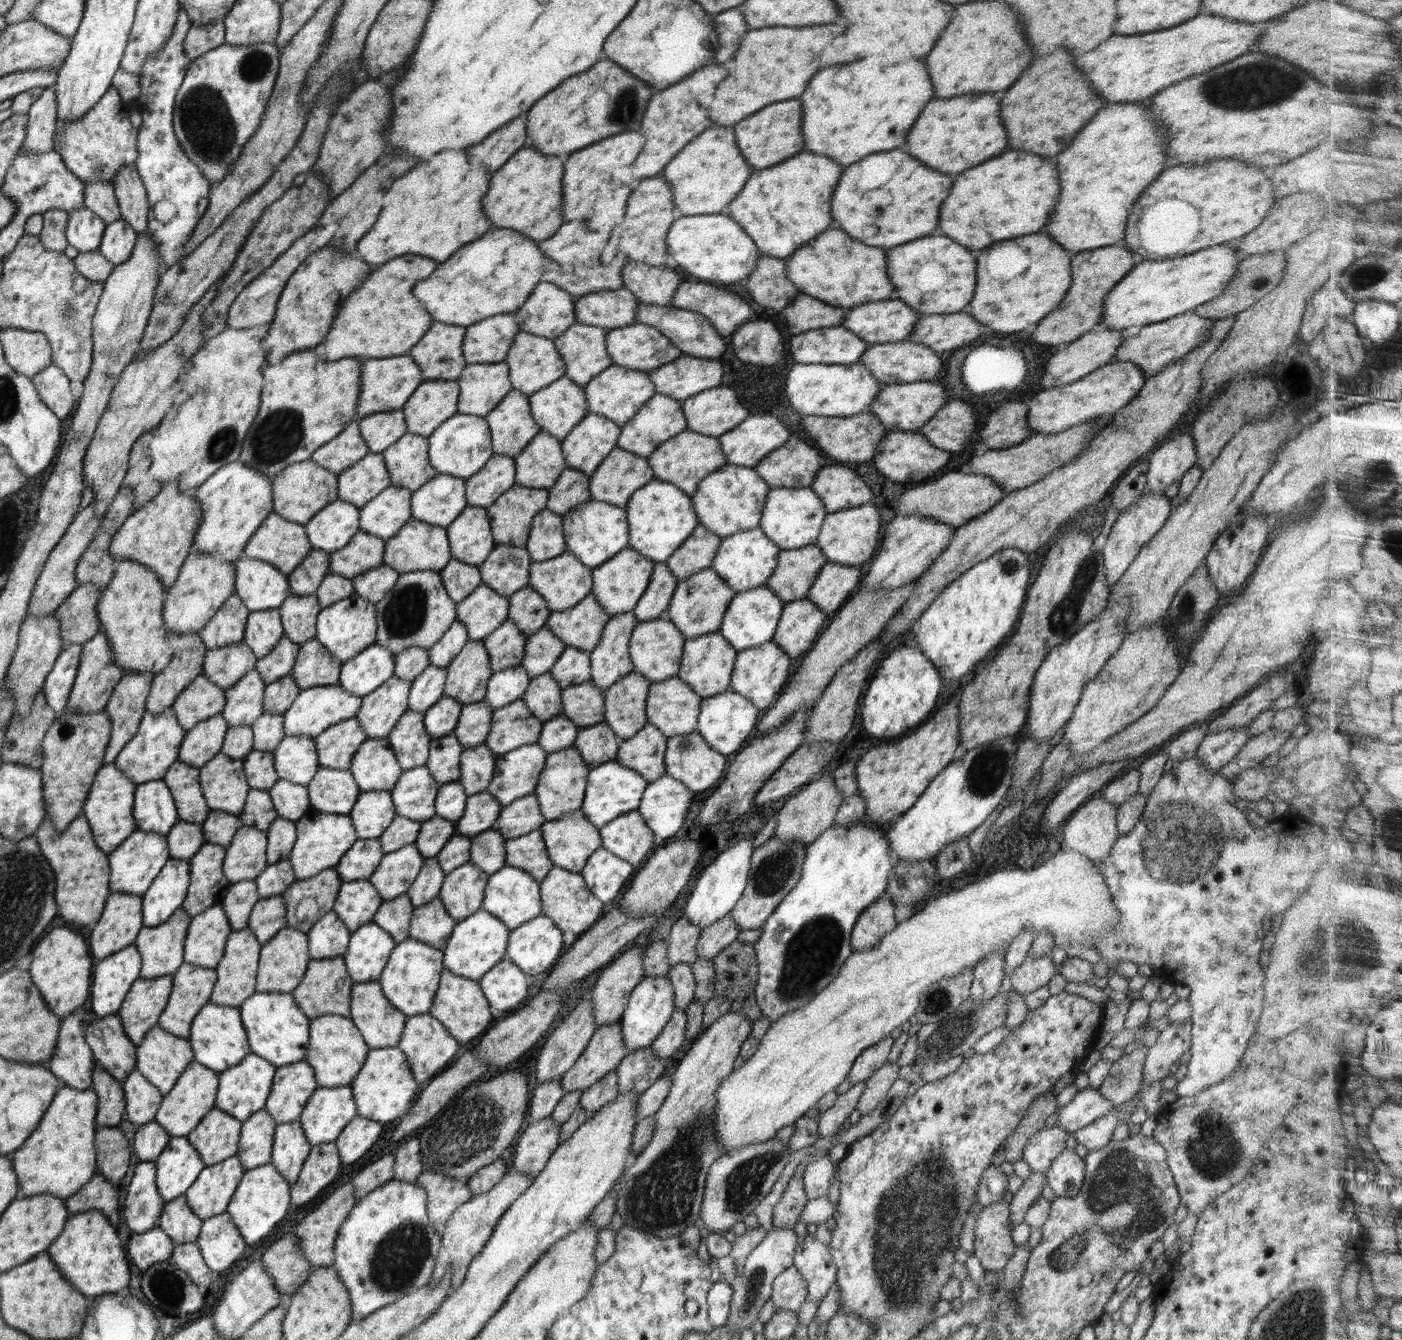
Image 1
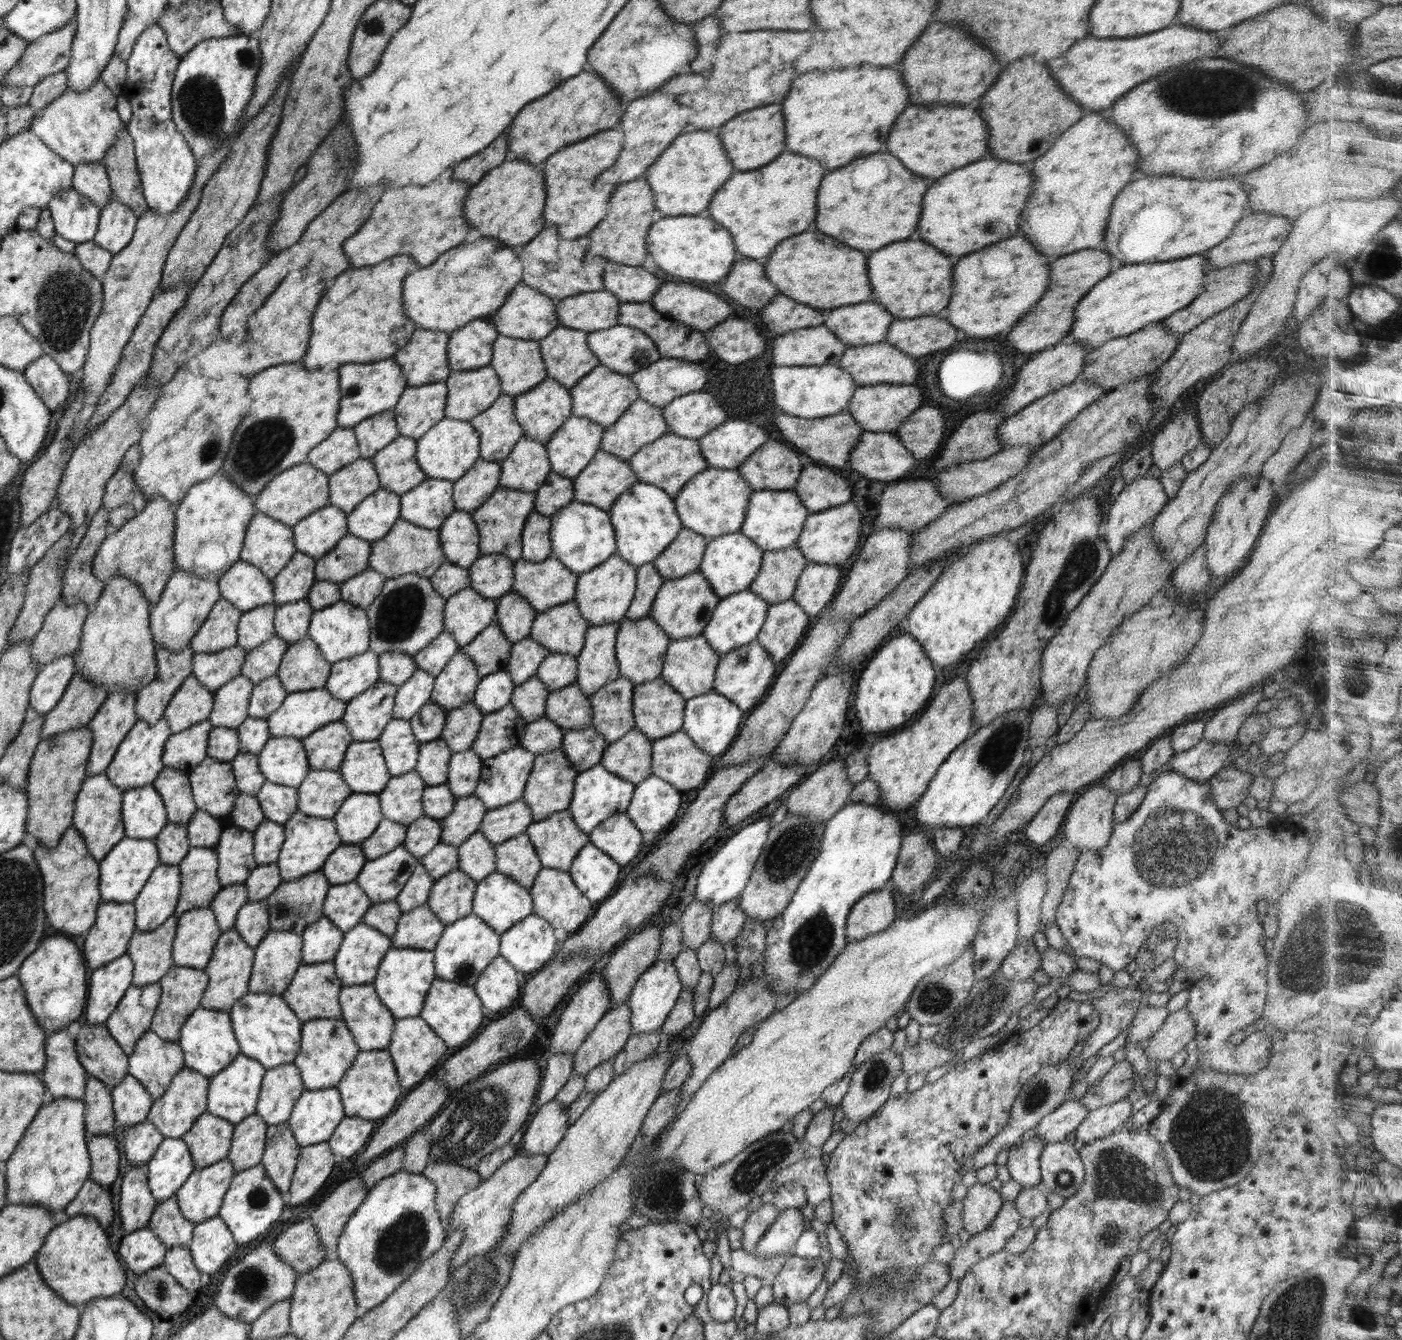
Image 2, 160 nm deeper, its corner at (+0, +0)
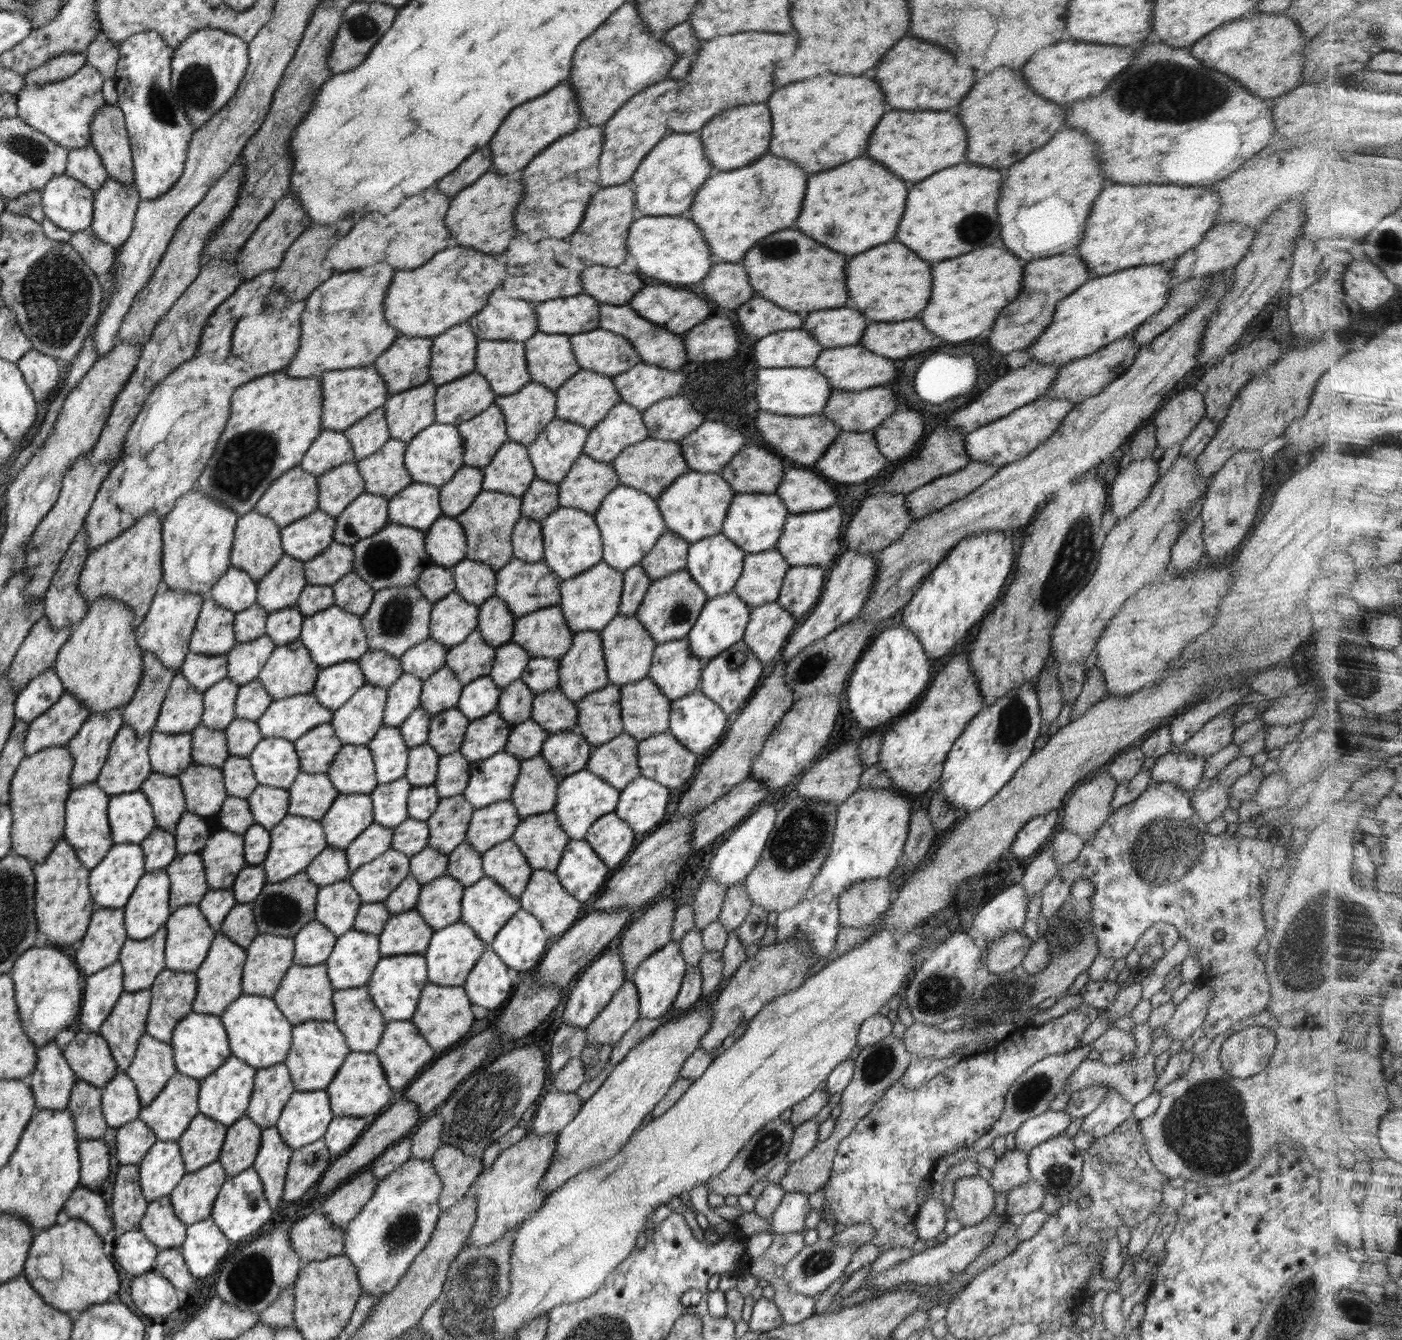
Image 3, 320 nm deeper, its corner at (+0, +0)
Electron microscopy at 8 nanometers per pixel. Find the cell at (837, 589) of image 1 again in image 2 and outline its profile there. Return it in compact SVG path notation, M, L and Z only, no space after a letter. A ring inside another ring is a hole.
M808 562L795 584L792 599L796 601L812 623L827 610L842 580L842 566Z

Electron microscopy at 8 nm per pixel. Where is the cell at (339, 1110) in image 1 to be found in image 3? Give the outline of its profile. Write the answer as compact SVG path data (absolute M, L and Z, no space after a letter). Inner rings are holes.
M326 1090L296 1091L284 1105L275 1127L282 1140L297 1149L322 1139L333 1118Z

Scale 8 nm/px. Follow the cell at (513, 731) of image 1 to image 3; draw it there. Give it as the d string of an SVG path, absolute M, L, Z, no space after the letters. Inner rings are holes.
M495 710L489 712L486 716L471 720L468 723L459 752L470 764L473 761L486 760L490 758L490 756L503 750L507 743L512 726L512 724L508 724L500 716L500 713Z

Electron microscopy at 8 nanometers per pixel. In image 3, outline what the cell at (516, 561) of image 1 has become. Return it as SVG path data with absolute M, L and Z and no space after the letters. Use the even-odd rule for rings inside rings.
M465 559L451 569L455 591L466 602L479 606L494 595L496 570L492 570L487 564Z

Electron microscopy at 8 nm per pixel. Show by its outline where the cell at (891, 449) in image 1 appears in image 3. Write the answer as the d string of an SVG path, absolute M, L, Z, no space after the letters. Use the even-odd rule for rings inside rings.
M842 431L835 441L828 445L827 451L813 464L812 469L829 481L842 484L857 484L868 481L884 470L887 458L878 450L873 431L852 432Z

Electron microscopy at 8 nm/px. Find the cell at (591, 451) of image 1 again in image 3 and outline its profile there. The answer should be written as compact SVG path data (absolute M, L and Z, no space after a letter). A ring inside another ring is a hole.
M558 418L552 419L539 433L532 444L527 445L527 451L536 479L559 483L568 476L567 472L575 463L576 458L583 454L584 443L590 429L580 424Z

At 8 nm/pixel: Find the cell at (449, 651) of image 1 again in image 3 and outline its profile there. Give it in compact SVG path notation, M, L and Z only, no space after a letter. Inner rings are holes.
M428 638L408 648L399 658L404 673L426 680L445 666L448 647Z

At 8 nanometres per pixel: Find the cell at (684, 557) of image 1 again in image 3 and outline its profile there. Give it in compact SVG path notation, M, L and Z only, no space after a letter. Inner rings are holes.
M663 532L656 546L641 561L642 568L652 581L684 569L688 562L690 546L688 541L684 541L675 532Z

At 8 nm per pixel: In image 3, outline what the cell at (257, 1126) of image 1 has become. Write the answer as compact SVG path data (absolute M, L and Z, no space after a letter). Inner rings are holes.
M244 1115L227 1127L227 1133L217 1160L226 1176L236 1176L253 1166L261 1143L263 1129Z

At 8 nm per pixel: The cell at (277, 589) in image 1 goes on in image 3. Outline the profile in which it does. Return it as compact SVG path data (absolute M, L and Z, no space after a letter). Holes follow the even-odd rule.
M230 566L211 588L210 594L219 606L234 613L242 612L256 603L257 583L248 573Z

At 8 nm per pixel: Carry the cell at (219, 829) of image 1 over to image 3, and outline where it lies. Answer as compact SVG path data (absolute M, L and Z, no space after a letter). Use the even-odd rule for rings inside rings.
M188 811L182 813L172 833L177 854L199 853L212 834L205 817Z

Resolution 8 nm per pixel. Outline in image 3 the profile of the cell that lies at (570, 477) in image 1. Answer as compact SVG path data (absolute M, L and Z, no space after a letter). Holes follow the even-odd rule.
M540 479L532 480L530 488L522 498L522 517L534 521L544 521L554 510L560 507L558 483Z

